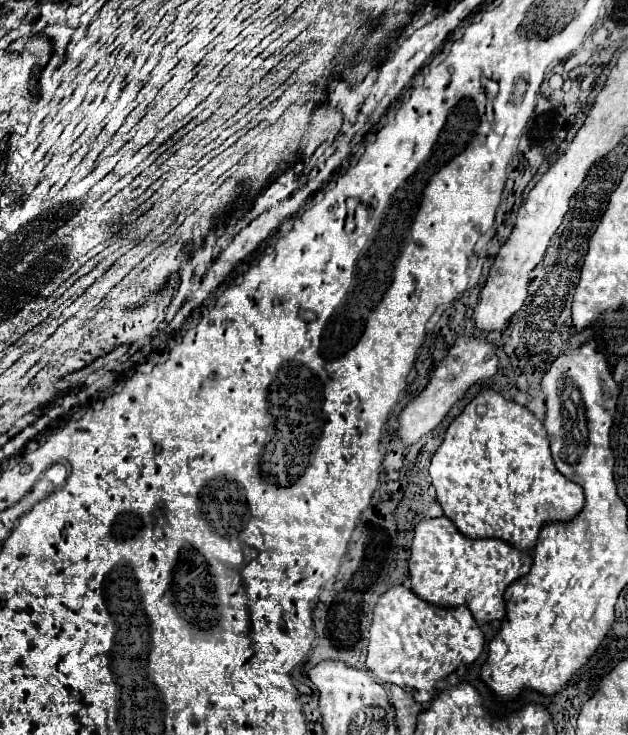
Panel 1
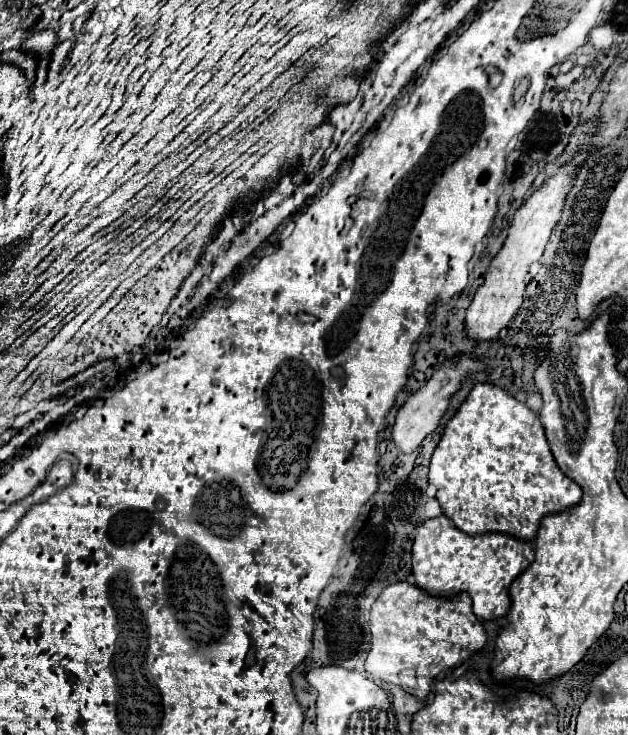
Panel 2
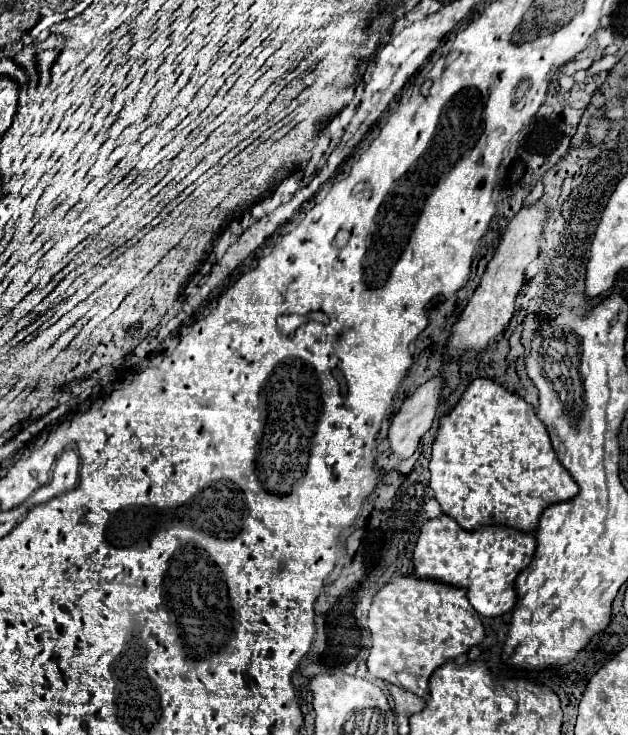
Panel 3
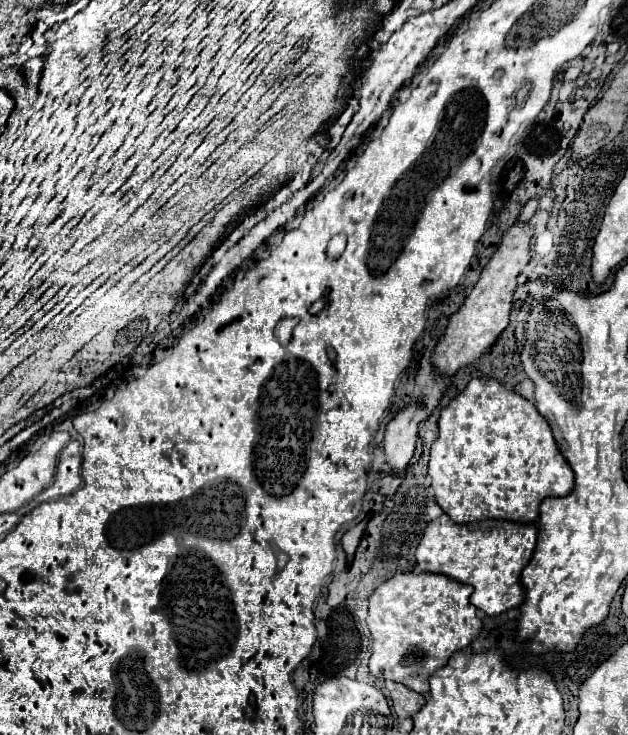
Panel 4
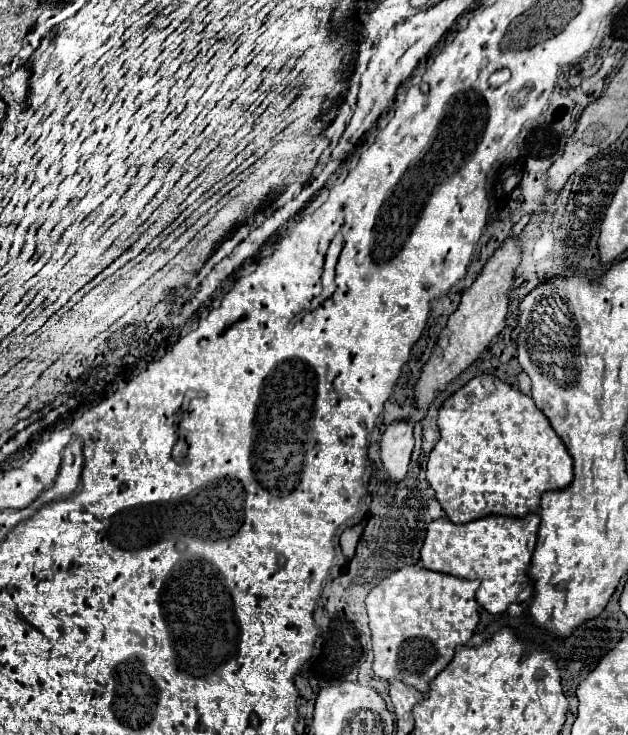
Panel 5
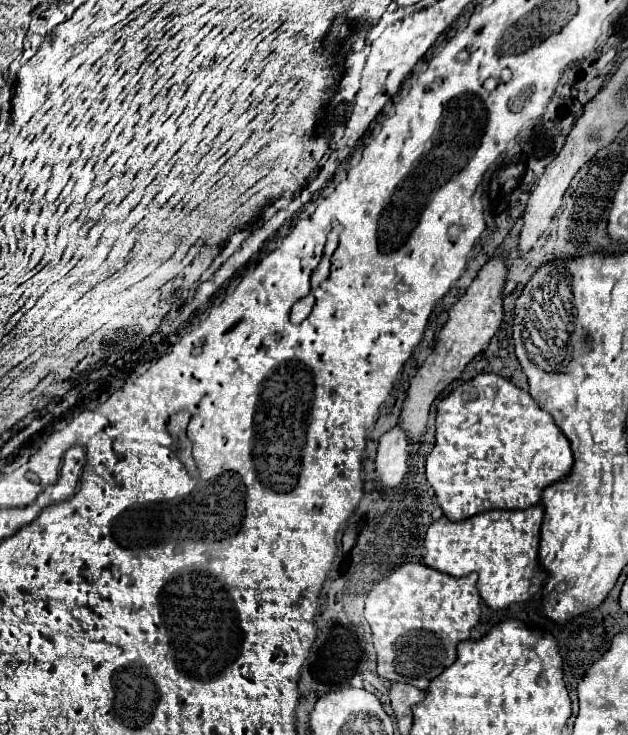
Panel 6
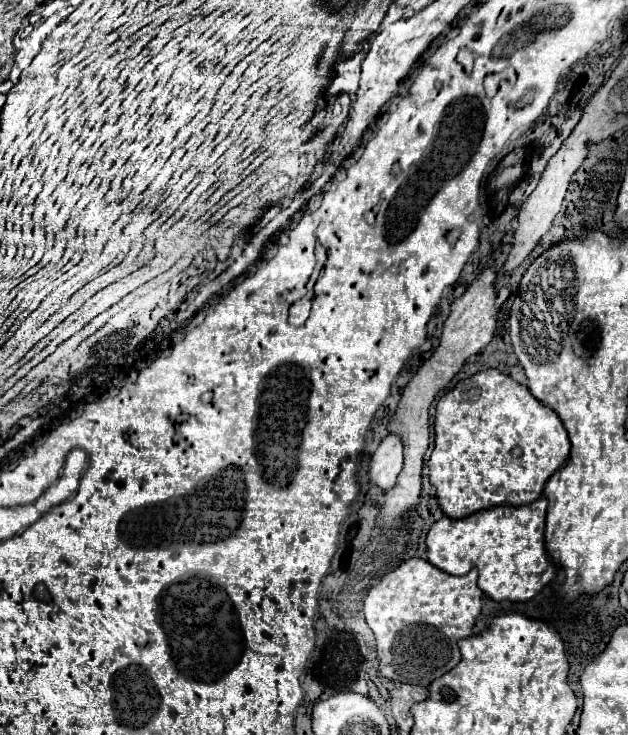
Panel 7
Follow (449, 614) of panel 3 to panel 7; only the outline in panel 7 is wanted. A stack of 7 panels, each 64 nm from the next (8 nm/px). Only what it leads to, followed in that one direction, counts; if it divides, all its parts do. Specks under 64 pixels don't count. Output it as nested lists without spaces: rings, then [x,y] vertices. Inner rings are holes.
[[[418,556],[384,574],[364,600],[364,618],[376,636],[382,676],[430,686],[432,680],[452,670],[462,660],[458,640],[472,634],[482,608],[482,590],[476,582],[476,568],[464,576],[452,576]]]

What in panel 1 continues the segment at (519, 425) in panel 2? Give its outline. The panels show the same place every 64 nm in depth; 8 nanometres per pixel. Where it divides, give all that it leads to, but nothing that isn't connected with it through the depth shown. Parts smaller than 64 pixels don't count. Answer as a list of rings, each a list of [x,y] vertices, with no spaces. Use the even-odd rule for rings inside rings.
[[[490,388],[480,390],[462,410],[462,414],[452,420],[440,448],[432,456],[430,478],[444,516],[450,518],[464,536],[500,538],[524,550],[534,548],[542,524],[554,520],[570,520],[584,506],[582,488],[556,470],[542,422],[526,406],[506,400],[502,394]]]

